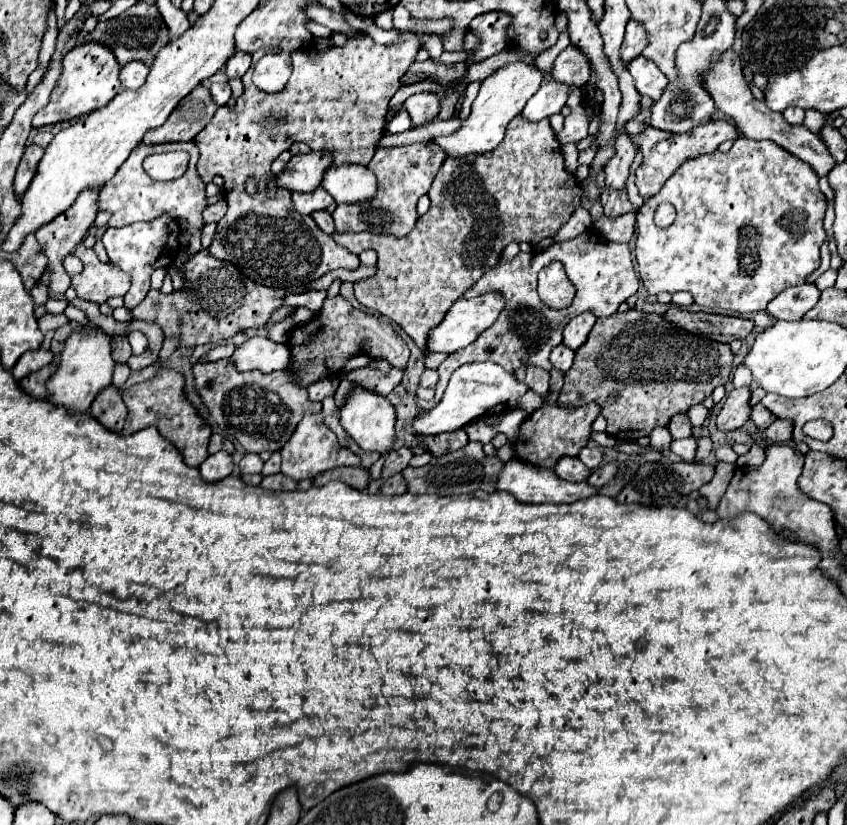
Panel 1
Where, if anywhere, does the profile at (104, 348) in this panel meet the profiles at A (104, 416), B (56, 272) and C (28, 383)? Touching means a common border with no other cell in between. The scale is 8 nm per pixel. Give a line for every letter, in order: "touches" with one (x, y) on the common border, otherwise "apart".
A: touches (96, 395)
B: apart
C: touches (48, 380)

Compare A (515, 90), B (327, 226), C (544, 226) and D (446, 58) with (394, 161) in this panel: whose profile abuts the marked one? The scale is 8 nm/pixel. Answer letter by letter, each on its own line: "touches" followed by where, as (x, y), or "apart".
A: touches (440, 148)
B: touches (333, 222)
C: touches (380, 232)
D: apart

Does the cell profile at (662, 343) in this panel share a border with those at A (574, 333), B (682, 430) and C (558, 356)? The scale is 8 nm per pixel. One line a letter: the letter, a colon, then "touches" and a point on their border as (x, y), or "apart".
A: touches (588, 335)
B: touches (674, 416)
C: touches (572, 362)

